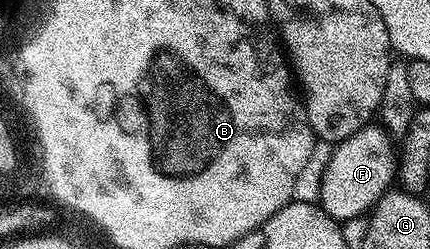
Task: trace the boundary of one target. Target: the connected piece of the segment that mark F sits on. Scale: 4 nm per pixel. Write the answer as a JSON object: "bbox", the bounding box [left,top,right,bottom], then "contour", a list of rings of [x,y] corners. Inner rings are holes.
{"bbox":[317,123,396,223],"contour":[[[368,123],[361,126],[353,135],[349,135],[349,139],[338,142],[332,148],[329,167],[325,167],[325,175],[321,179],[317,204],[334,221],[346,223],[354,217],[370,214],[396,181],[396,144],[381,124]]]}

